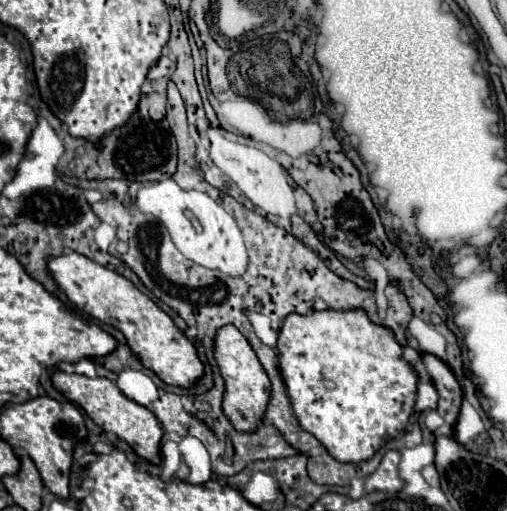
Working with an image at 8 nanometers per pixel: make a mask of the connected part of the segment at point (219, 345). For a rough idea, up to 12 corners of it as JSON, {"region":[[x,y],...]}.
{"region":[[218,329],[214,357],[226,381],[224,409],[254,433],[270,379],[246,337]]}

